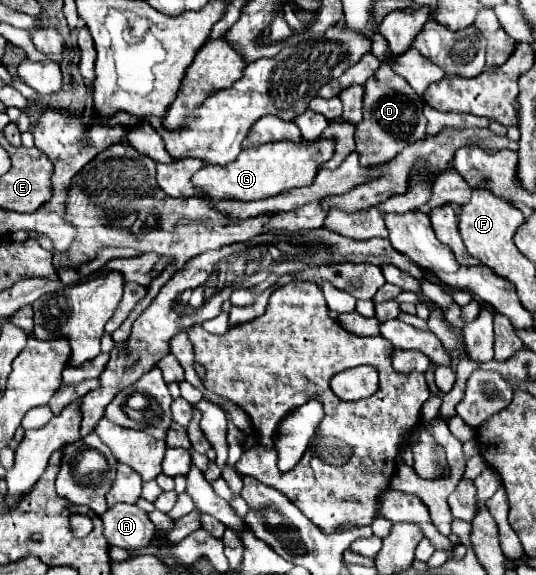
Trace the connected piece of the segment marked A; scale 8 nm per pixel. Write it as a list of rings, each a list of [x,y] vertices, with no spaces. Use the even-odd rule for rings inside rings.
[[[115,505],[101,515],[101,521],[105,539],[115,547],[141,549],[155,537],[155,527],[151,525],[147,513],[137,505]]]

